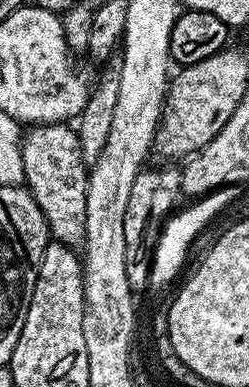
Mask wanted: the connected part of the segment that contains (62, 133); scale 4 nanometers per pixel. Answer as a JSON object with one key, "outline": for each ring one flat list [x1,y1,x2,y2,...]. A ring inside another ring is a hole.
{"outline":[[47,123,37,124,29,131,21,140,25,186,42,209,49,236,55,242,77,244,85,233,89,170,75,128,65,123]]}

